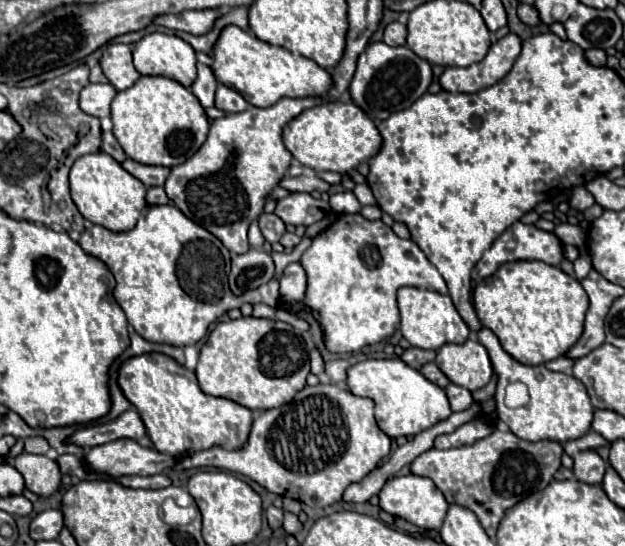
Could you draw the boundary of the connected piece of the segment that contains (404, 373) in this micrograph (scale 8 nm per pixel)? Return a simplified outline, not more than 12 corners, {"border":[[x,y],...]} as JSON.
{"border":[[399,358],[347,370],[377,426],[415,436],[449,418],[443,388]]}

